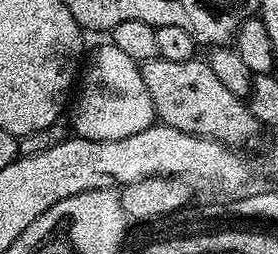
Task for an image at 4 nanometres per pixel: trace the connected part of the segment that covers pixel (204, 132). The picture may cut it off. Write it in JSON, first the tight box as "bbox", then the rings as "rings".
{"bbox":[140,57,260,148],"rings":[[[157,57],[141,63],[140,69],[161,125],[171,126],[185,134],[195,134],[197,138],[214,138],[235,148],[242,148],[260,131],[260,124],[252,116],[249,105],[243,99],[232,96],[232,92],[220,84],[209,61],[201,62],[195,57],[184,64],[175,64],[173,60]]]}

